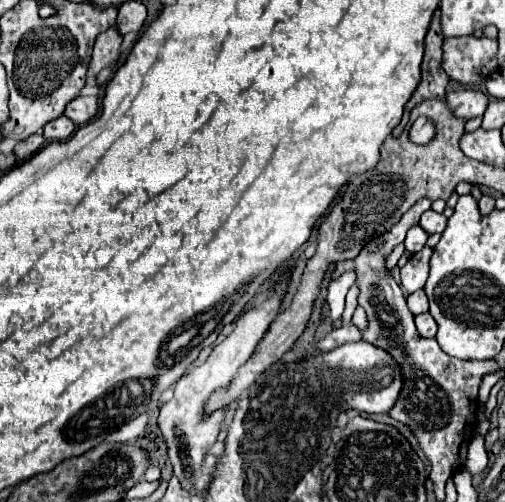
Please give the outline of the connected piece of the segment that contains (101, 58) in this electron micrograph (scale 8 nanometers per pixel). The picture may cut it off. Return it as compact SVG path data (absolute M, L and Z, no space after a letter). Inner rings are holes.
M109 28L107 32L99 34L95 48L93 48L93 54L91 54L87 76L97 76L105 66L109 66L113 60L117 60L121 42L123 42L123 38L117 32L117 28Z

